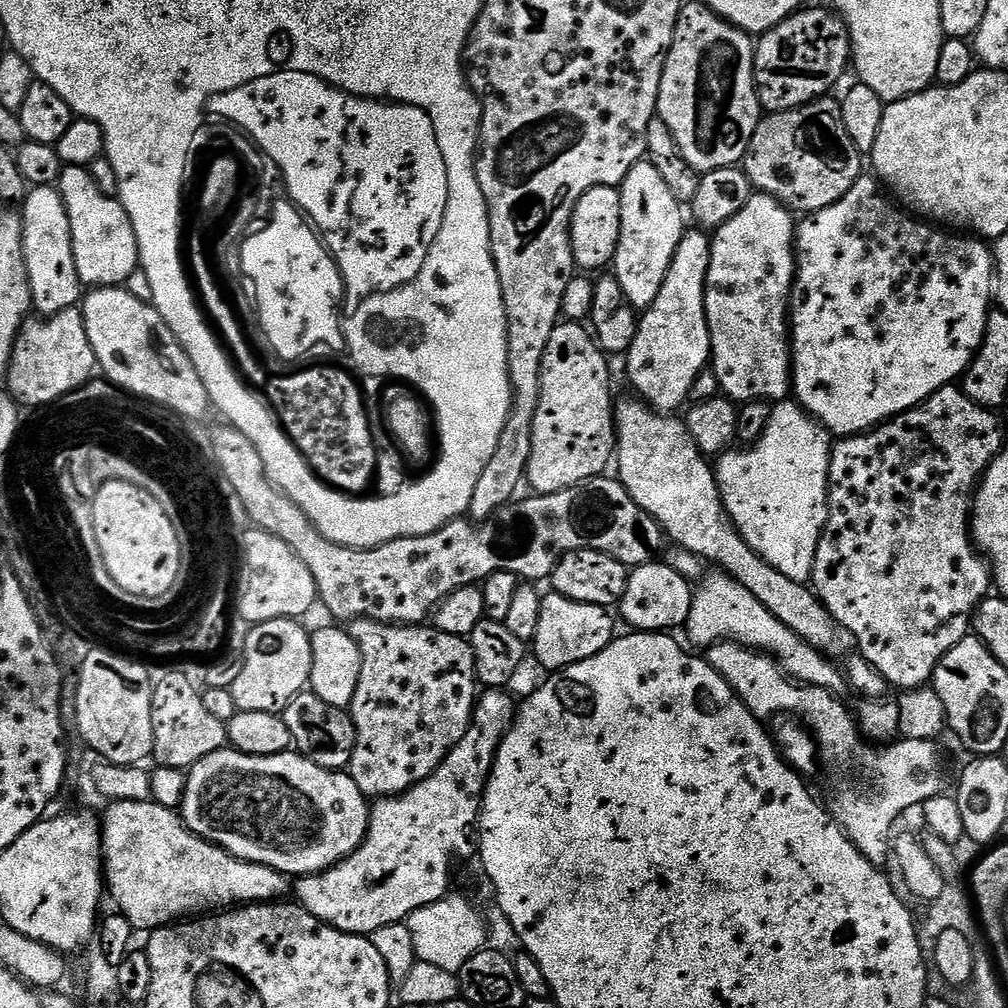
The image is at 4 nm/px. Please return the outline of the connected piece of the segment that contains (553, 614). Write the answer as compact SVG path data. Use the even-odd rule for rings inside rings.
M545 595L542 599L542 614L538 614L538 634L530 641L530 652L549 673L569 668L574 662L594 658L606 646L611 644L617 635L617 621L612 621L613 613L602 606L586 602L574 602L565 596Z

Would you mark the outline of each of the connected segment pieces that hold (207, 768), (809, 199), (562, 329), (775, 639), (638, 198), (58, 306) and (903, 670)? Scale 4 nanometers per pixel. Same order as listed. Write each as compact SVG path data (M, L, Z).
M225 746L219 748L214 754L206 754L206 758L202 758L195 766L187 769L186 775L188 781L178 811L184 825L195 836L201 836L203 840L217 844L219 848L225 848L231 856L237 856L240 860L249 860L252 864L265 864L267 868L274 868L277 872L285 873L289 877L314 876L317 872L332 868L339 860L345 860L347 856L354 854L354 850L358 850L358 846L362 846L362 842L368 836L370 800L362 790L358 790L358 786L352 781L347 771L332 772L328 768L310 762L295 750L289 750L277 756L251 756L237 752L231 746Z
M821 98L805 104L802 108L791 108L789 112L765 115L754 130L754 138L750 138L750 146L744 155L742 167L756 192L773 196L793 213L811 214L826 206L834 206L834 202L842 199L854 186L854 182L860 180L860 160L862 154L858 146L850 142L850 134L846 134L846 126L842 126L839 103L835 99L832 101L832 98Z
M561 322L556 325L554 334L550 334L550 342L546 342L546 354L542 358L542 398L538 402L538 414L534 414L534 446L530 450L526 477L527 487L532 487L533 493L549 496L567 488L579 488L588 480L603 477L607 473L604 471L613 463L616 421L612 372L608 363L609 357L583 323Z
M705 575L695 589L686 625L689 645L697 644L700 650L706 650L711 644L730 640L746 648L755 648L776 657L781 668L795 680L801 680L810 686L822 686L838 697L845 695L845 673L840 668L836 669L832 665L835 663L828 656L808 645L802 638L798 638L794 630L790 630L778 618L774 618L774 614L770 614L770 610L766 610L766 606L762 606L762 602L758 602L758 598L754 598L754 594L750 594L750 590L746 590L746 586L738 583L733 576L716 575L720 576Z
M646 158L639 160L630 174L626 174L619 190L622 218L614 275L632 307L643 310L651 306L654 298L658 298L658 290L662 290L662 282L666 282L666 270L670 270L674 250L678 250L678 242L682 242L686 231L686 212L674 194L670 194L670 186L666 186L662 174L658 174Z
M56 186L29 187L28 195L19 209L22 226L22 250L28 275L28 292L32 296L31 307L41 317L47 318L67 308L77 307L82 300L82 285L78 278L78 266L74 266L74 242L70 234L70 214Z
M949 386L939 388L920 407L913 408L911 412L904 412L896 419L872 429L871 432L861 432L858 436L846 436L833 443L832 457L828 467L828 521L824 523L824 532L816 547L810 584L840 628L848 636L850 634L856 639L857 646L855 647L859 654L864 656L866 662L893 689L922 688L931 681L940 659L970 634L976 609L980 607L980 601L989 595L993 587L994 577L990 571L990 565L978 551L970 535L970 517L980 477L988 469L988 463L1006 446L1004 432L1000 429L1000 420L996 416L999 415L995 411L974 403L964 393L963 387Z

